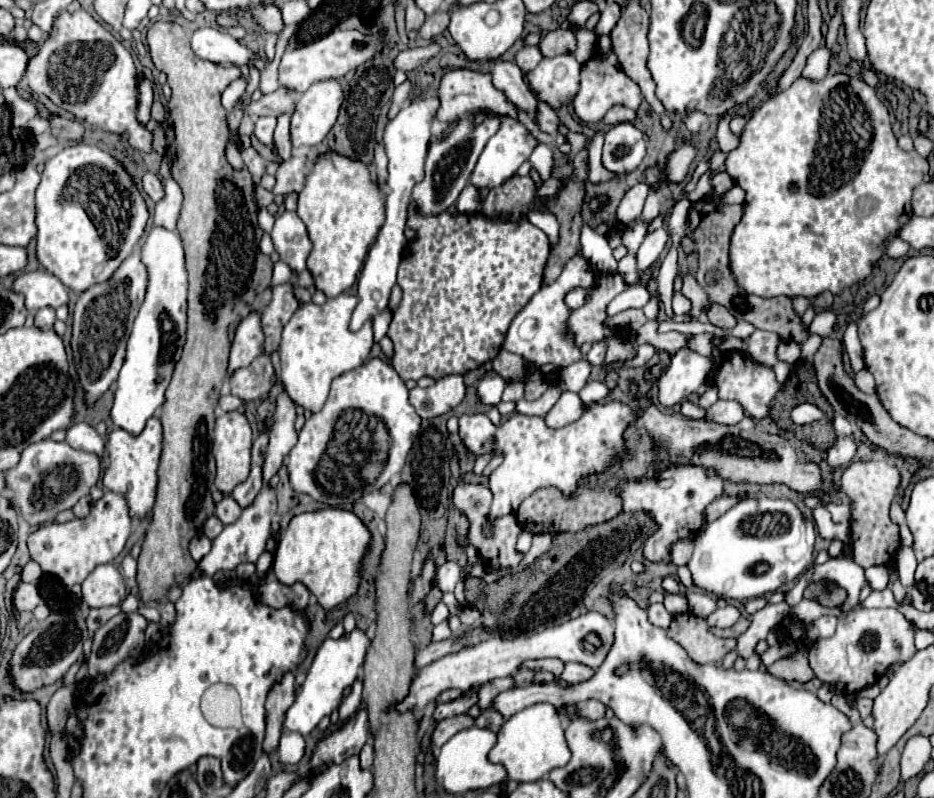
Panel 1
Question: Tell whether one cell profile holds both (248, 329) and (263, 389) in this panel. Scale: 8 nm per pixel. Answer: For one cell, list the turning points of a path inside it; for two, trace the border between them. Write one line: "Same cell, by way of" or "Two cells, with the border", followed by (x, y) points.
Two cells, with the border (227, 378), (231, 378), (231, 375), (235, 373), (237, 369), (248, 367), (252, 362), (259, 360)

